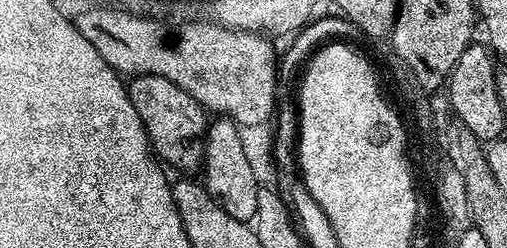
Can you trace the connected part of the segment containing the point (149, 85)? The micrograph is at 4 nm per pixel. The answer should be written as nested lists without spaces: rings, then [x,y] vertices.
[[[136,75],[127,83],[127,92],[133,101],[133,109],[141,117],[147,130],[151,150],[172,172],[195,173],[203,166],[203,149],[209,126],[208,116],[197,100],[173,81],[163,76]]]

